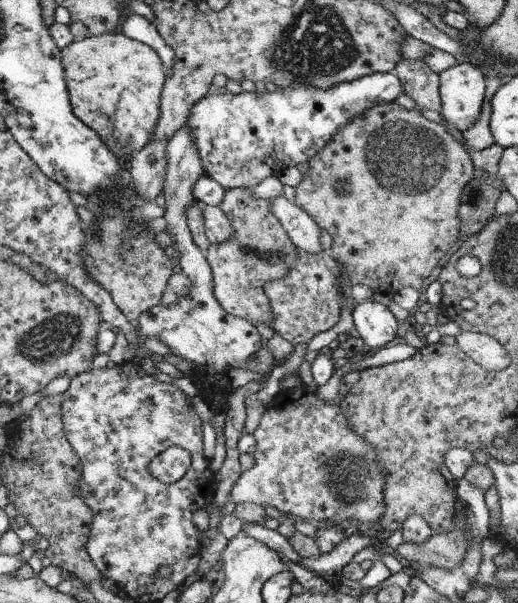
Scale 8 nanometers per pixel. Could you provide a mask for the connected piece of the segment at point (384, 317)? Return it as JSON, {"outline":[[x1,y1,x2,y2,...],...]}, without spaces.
{"outline":[[365,296,362,304,358,304,352,312,355,335,364,340,365,346,382,348,400,336,399,321,388,307]]}

